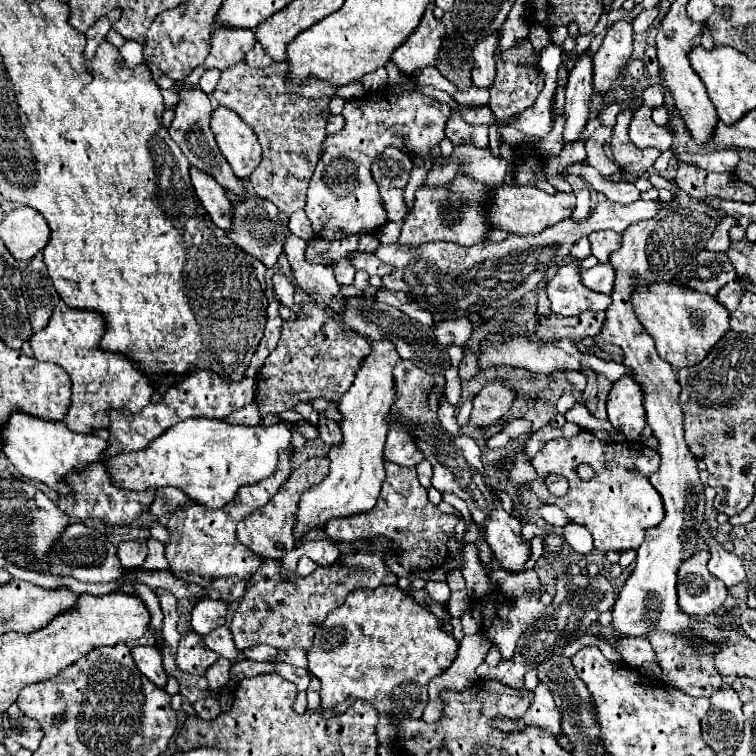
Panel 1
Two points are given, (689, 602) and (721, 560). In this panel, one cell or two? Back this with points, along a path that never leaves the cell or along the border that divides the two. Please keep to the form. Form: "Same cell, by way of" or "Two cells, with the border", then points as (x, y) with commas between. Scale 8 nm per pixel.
Two cells, with the border (709, 550), (711, 557), (708, 561), (708, 569), (712, 572), (712, 575), (721, 579), (726, 584), (726, 587), (729, 588)

